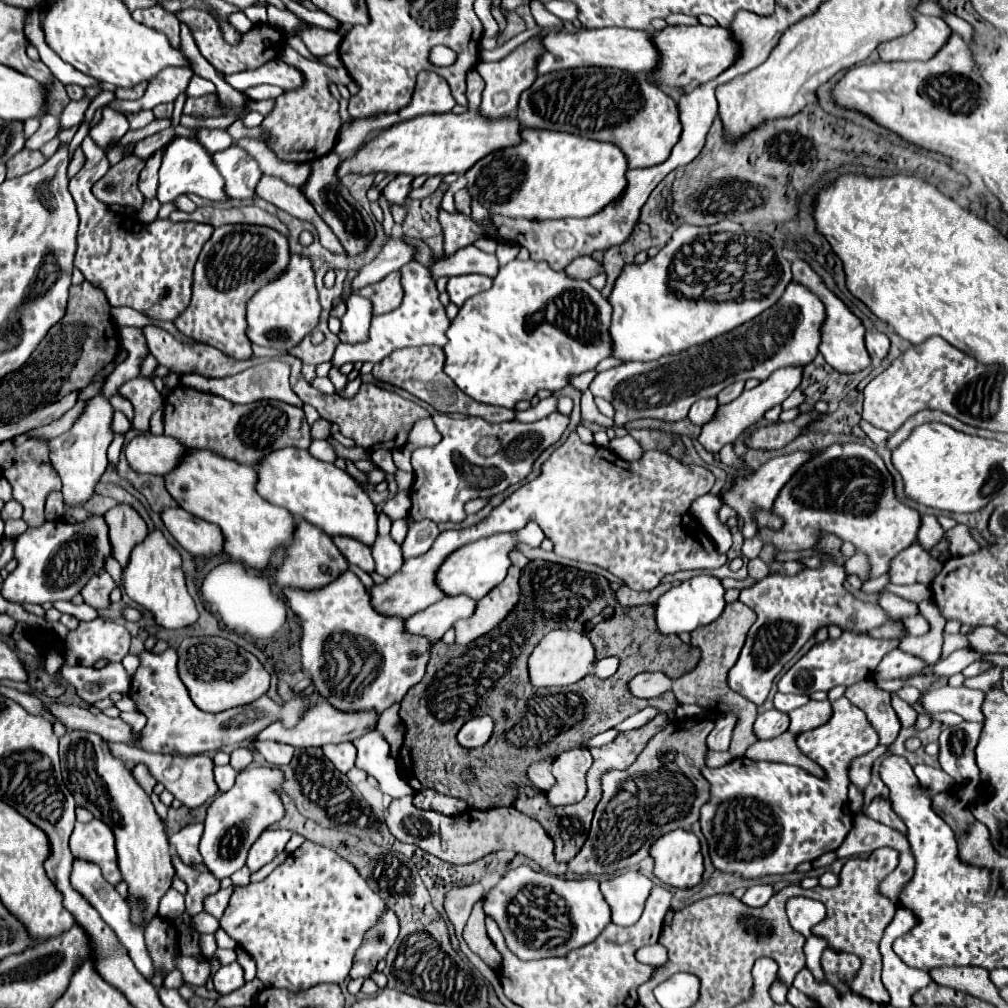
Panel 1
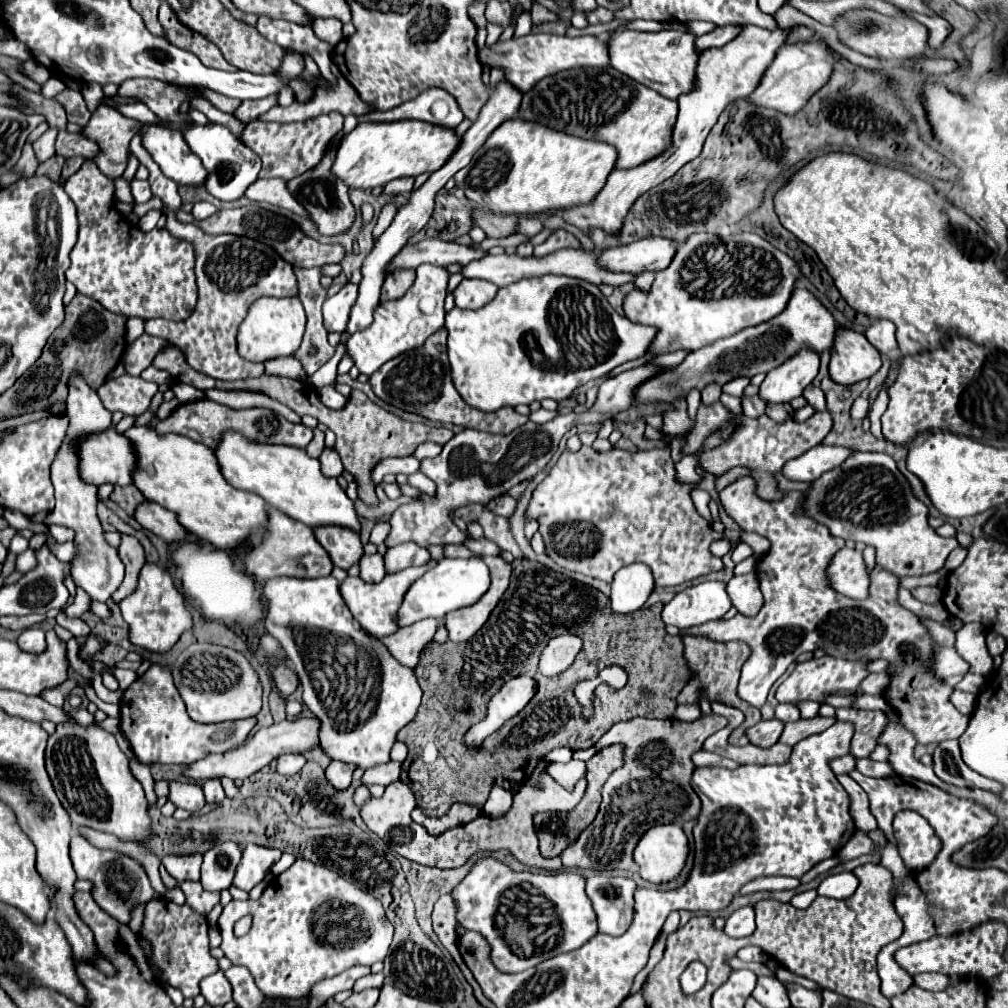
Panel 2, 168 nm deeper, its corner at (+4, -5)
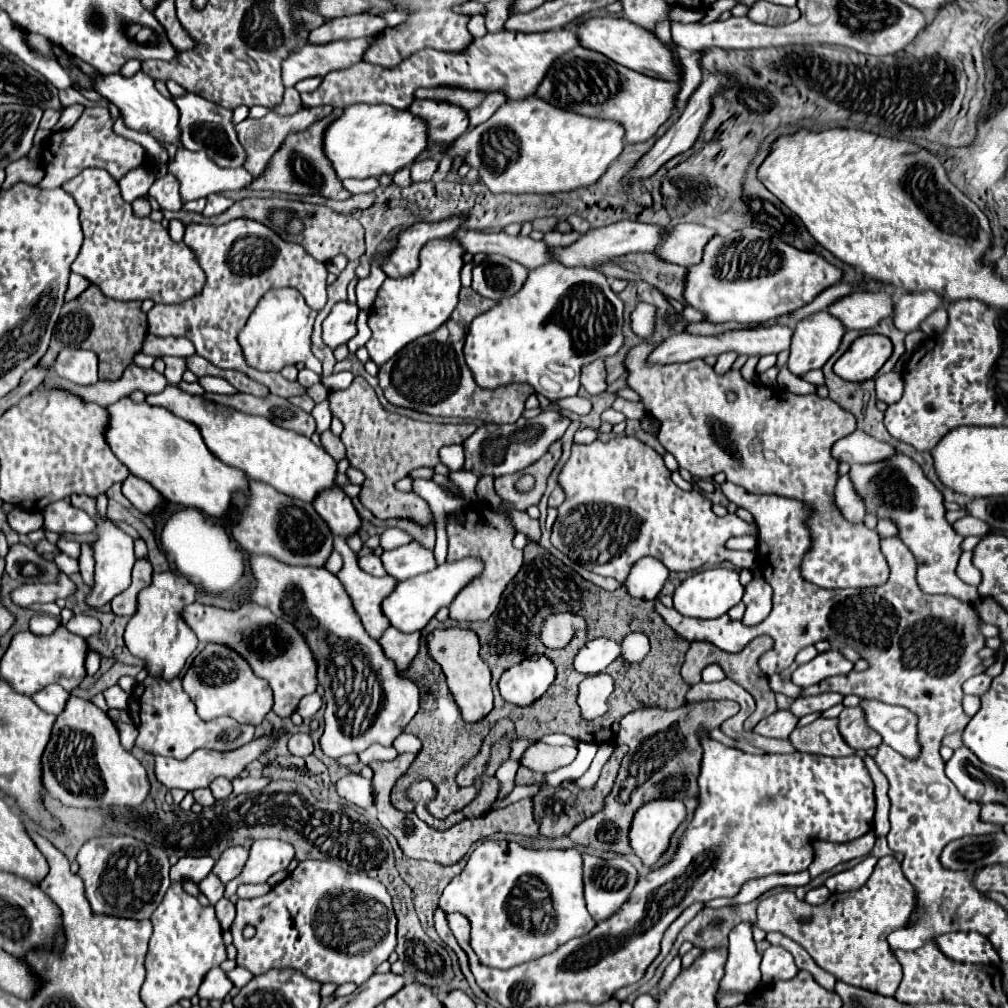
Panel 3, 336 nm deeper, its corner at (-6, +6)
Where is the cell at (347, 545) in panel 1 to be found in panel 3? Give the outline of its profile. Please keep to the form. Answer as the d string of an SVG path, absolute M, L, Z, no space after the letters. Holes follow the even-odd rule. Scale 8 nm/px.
M325 492L315 500L313 508L335 536L349 538L361 530L361 518L345 492Z

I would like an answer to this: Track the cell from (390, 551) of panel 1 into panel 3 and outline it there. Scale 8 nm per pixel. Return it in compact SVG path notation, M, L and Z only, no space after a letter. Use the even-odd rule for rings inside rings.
M377 554L361 556L361 558L359 558L359 566L361 566L365 572L373 574L373 576L385 576L385 574L387 574L387 572L385 572L385 568L383 568L381 558L379 558Z

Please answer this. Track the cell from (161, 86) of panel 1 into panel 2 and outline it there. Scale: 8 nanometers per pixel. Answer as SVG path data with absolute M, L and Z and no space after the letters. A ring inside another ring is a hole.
M97 107L89 123L81 129L81 135L95 141L99 153L91 159L103 175L117 179L123 175L131 149L129 141L137 133L137 119L127 119L111 107Z

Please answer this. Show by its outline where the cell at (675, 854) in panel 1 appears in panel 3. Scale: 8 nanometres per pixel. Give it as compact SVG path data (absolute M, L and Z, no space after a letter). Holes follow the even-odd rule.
M653 800L635 814L629 840L633 852L645 866L653 866L669 848L671 836L687 818L685 804L679 800Z

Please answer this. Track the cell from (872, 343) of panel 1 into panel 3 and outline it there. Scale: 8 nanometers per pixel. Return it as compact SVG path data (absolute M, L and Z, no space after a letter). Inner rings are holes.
M895 292L895 304L893 304L893 324L901 332L913 332L919 328L919 324L941 306L941 300L935 292L923 292L923 294L909 294L909 292Z

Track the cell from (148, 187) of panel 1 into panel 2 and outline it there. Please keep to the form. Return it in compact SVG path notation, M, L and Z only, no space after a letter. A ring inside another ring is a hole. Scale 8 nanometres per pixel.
M153 159L151 165L145 167L149 169L149 185L153 195L163 199L167 205L167 231L175 239L189 241L193 245L195 275L199 287L199 301L189 319L179 323L149 319L145 321L145 333L177 345L183 351L189 367L201 373L213 373L213 379L237 381L247 377L261 377L265 367L261 363L249 363L237 353L237 329L245 319L249 305L259 297L297 297L297 277L293 267L285 263L285 259L281 259L273 247L255 239L239 235L205 235L197 225L179 223L175 219L175 211L181 205L177 183L165 177Z

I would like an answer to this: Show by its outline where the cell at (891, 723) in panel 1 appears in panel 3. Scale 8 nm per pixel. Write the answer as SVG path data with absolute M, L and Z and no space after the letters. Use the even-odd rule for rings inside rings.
M861 706L843 708L839 716L839 732L855 750L867 750L881 744L881 736L867 726L865 710Z

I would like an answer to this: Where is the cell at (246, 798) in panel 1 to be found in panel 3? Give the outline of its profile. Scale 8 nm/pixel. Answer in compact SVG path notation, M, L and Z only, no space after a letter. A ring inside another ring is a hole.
M231 846L221 854L217 864L213 866L213 874L223 884L227 884L229 880L233 880L241 872L245 860L247 860L247 850L243 846Z

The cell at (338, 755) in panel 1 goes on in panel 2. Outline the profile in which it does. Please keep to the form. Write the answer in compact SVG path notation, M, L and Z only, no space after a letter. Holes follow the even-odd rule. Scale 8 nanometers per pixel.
M331 761L331 765L325 771L325 777L327 777L329 785L333 785L333 789L345 791L351 785L353 771L355 771L355 765L341 763L341 761Z

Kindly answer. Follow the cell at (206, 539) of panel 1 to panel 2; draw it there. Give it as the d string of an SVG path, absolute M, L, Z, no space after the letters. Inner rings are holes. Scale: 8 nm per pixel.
M145 501L143 505L139 505L133 513L133 517L137 519L137 523L155 533L157 537L161 537L163 541L181 541L185 537L185 529L181 527L181 523L177 521L175 515L171 515L171 511L165 511L161 505Z

